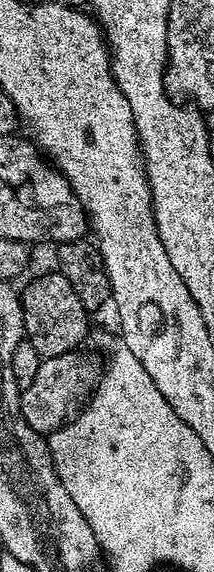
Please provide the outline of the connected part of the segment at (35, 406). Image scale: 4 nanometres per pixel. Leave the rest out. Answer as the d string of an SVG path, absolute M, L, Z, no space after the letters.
M73 352L43 359L32 383L21 389L22 416L26 424L30 424L30 428L34 428L39 434L47 436L63 426L81 409L82 403L93 389L94 374L92 378L91 368L78 355L79 353Z

